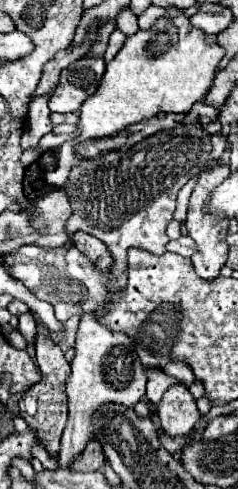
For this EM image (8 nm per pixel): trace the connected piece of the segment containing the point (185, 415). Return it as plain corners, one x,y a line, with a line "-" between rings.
174,383
158,403
158,417
164,433
170,437
188,435
202,417
196,409
196,401
186,385

